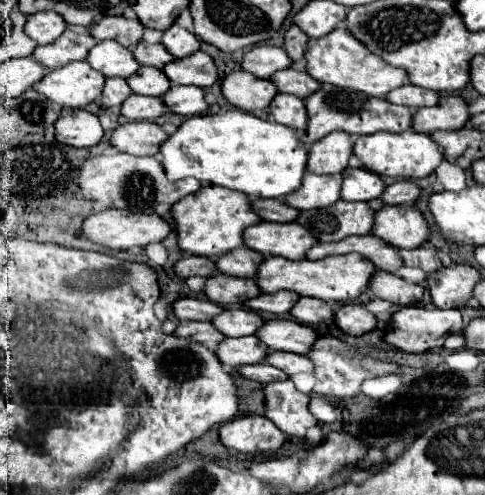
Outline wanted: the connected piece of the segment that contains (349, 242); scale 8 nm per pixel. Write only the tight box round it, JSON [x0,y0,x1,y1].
[306,234,402,272]

